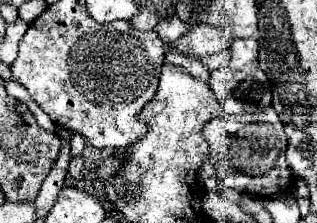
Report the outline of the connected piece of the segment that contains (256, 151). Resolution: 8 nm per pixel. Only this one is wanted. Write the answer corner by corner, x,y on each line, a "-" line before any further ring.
272,107
260,109
256,115
262,115
262,123
236,123
232,117
210,119
204,125
204,139
210,145
210,161
222,187
242,195
272,197
284,193
288,189
288,177
292,179
294,175
284,159
284,131
272,131

